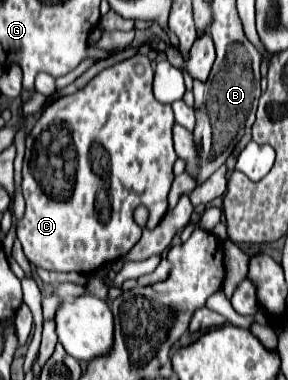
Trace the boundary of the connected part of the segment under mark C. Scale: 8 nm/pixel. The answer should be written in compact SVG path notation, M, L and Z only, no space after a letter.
M133 55L129 59L123 59L111 67L105 67L101 73L97 73L83 89L79 89L73 95L65 95L59 101L55 101L51 107L47 107L39 121L35 123L35 127L29 131L27 135L27 149L25 149L25 159L23 159L23 197L25 197L25 215L23 219L17 223L17 237L23 245L25 257L29 259L29 263L33 263L35 267L41 269L49 269L49 271L75 271L81 275L91 275L97 269L101 269L101 265L109 265L121 257L125 257L133 245L141 239L141 227L135 223L133 219L133 211L139 205L145 205L149 209L149 221L147 221L147 229L155 229L159 225L159 221L163 219L163 215L169 209L169 189L173 183L173 163L177 159L175 149L173 149L173 141L171 141L171 127L173 127L173 111L171 105L163 105L153 97L153 69L151 69L151 61L147 59L147 55Z

